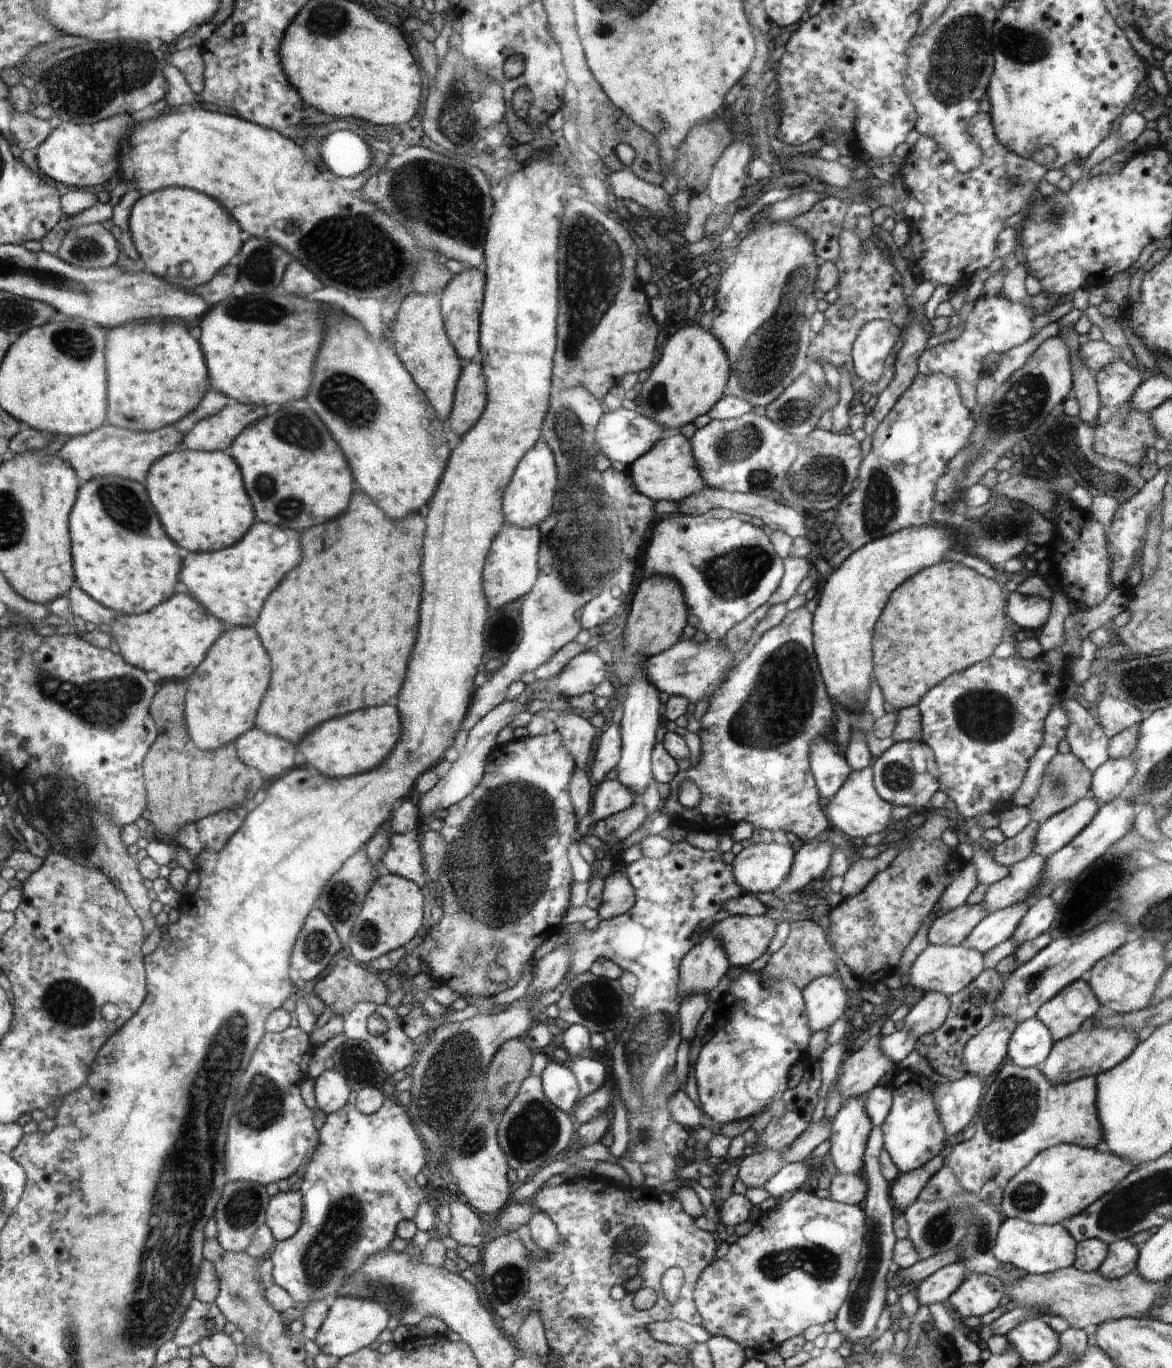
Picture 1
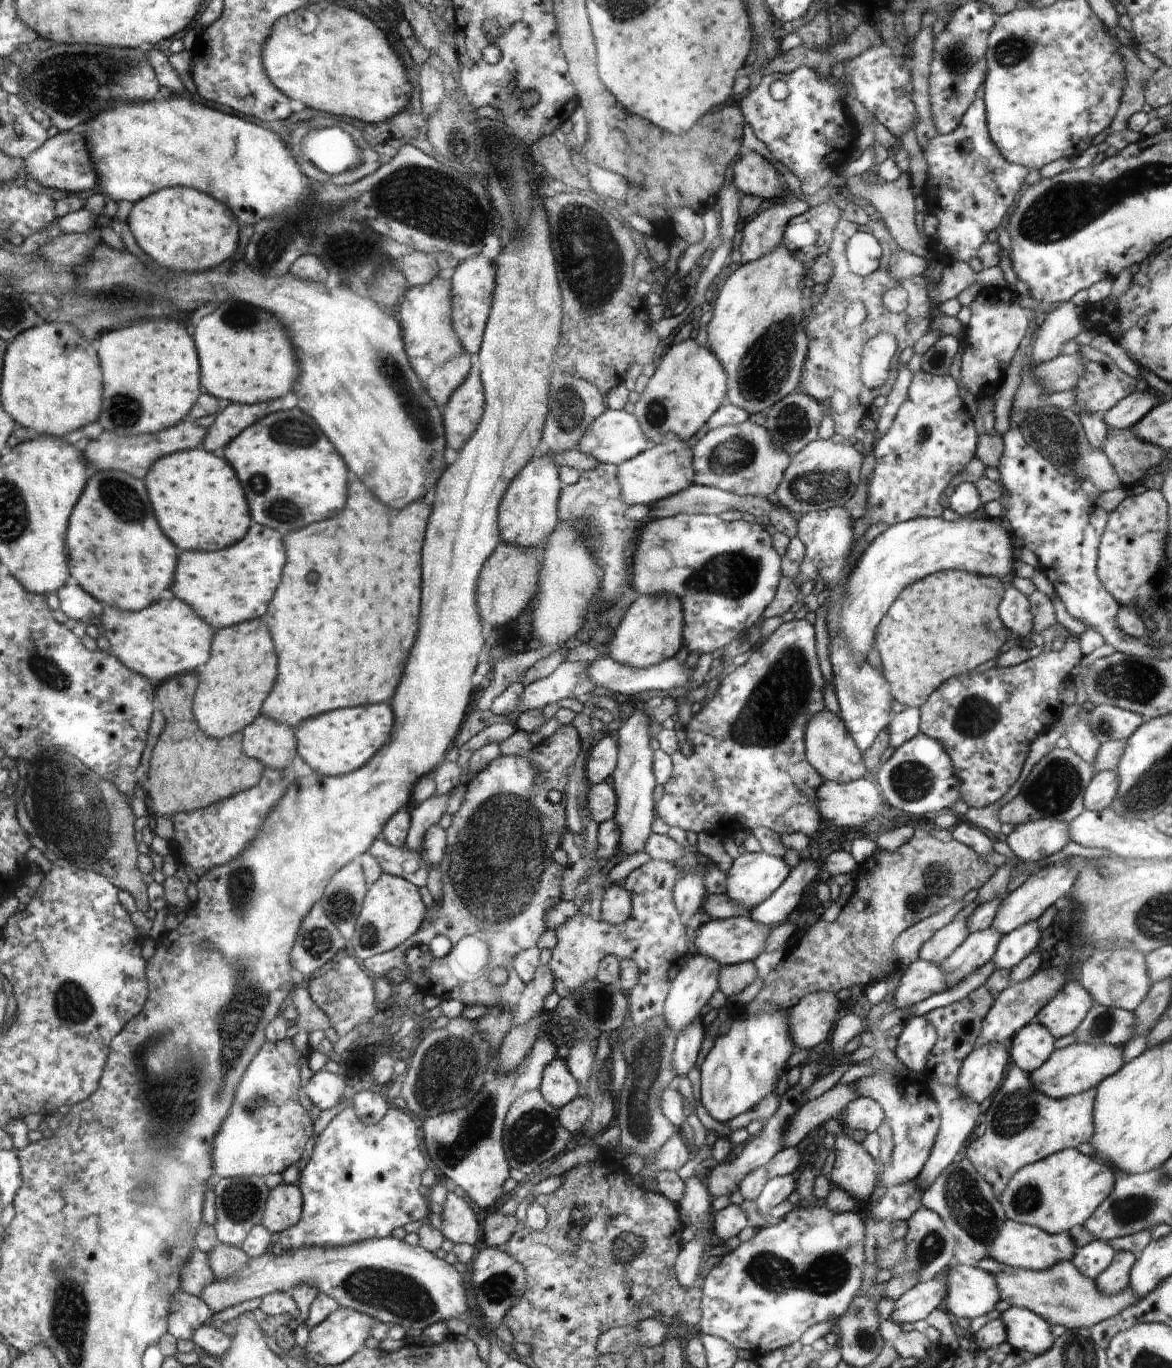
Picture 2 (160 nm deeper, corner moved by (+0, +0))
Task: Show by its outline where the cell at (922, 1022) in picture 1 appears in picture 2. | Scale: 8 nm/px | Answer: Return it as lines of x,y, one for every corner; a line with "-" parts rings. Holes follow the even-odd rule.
912,1016
903,1027
900,1036
892,1043
894,1056
907,1069
925,1073
928,1053
937,1039
936,1029
925,1016

